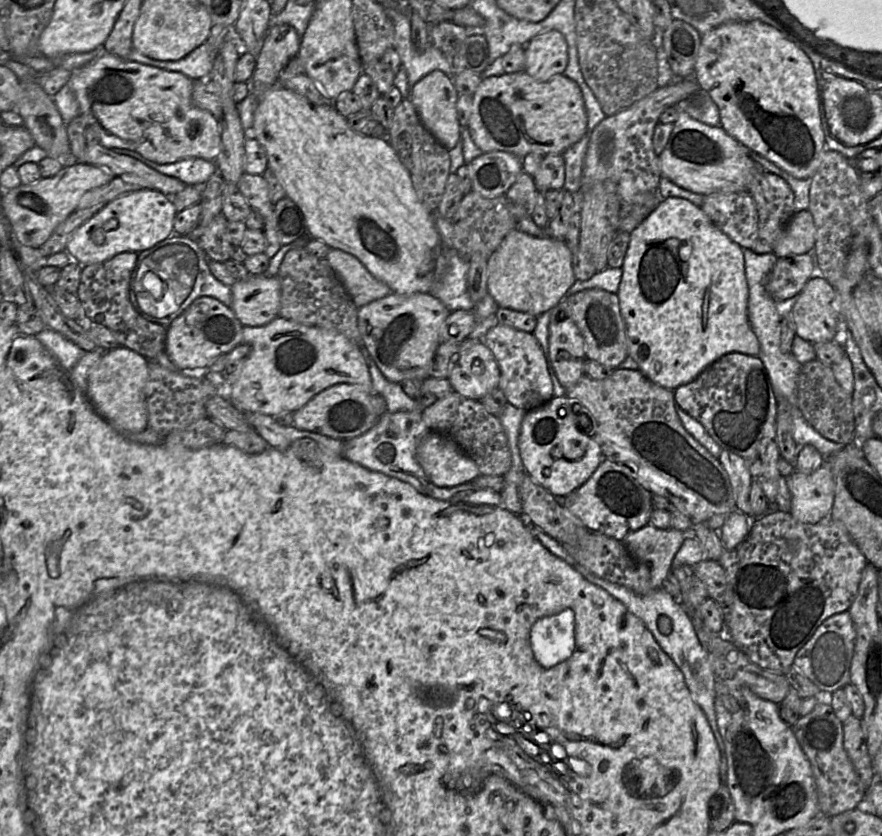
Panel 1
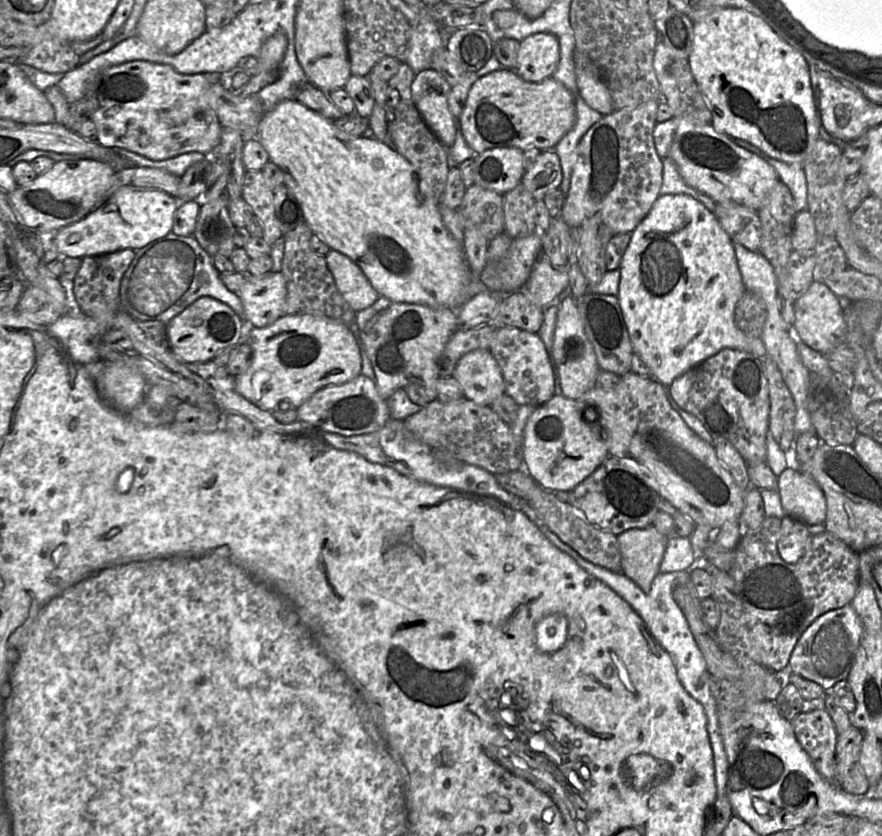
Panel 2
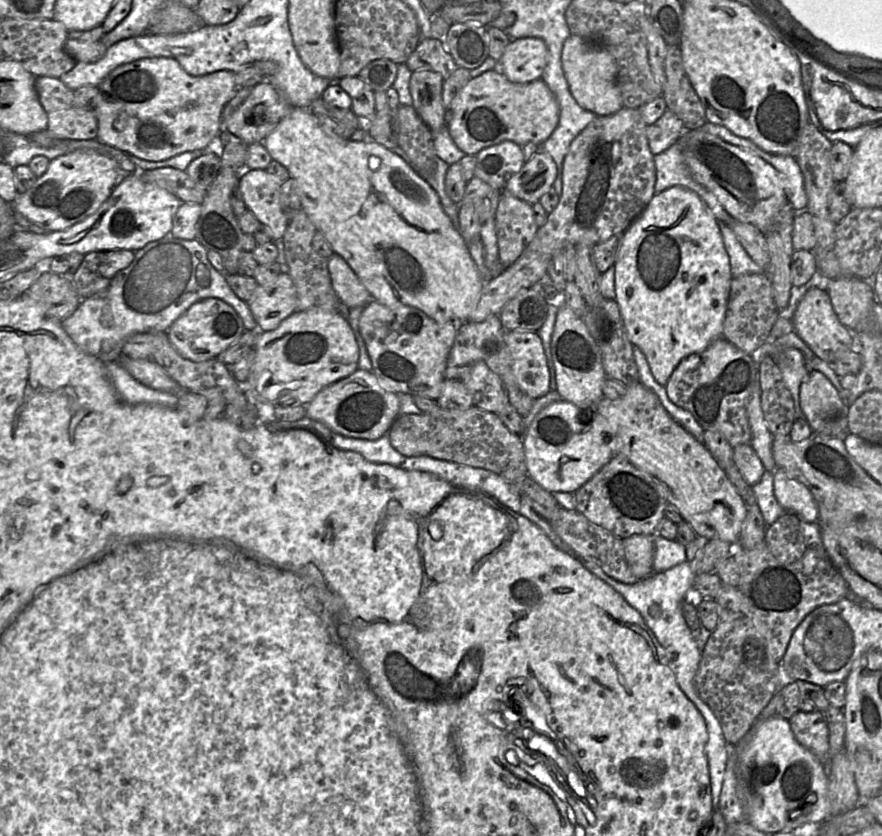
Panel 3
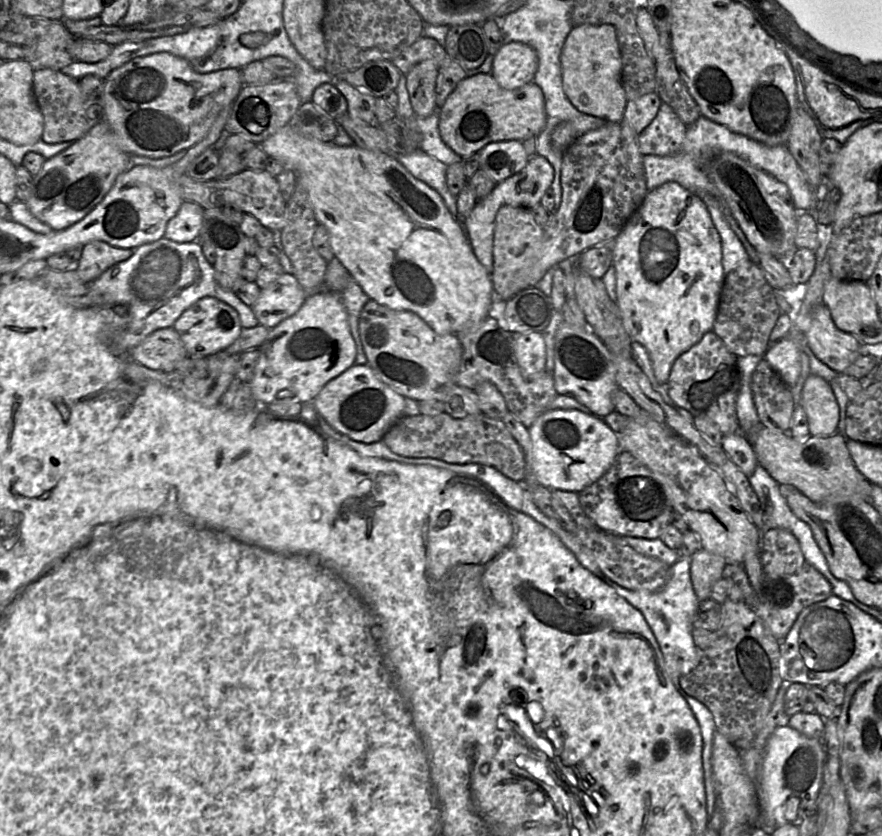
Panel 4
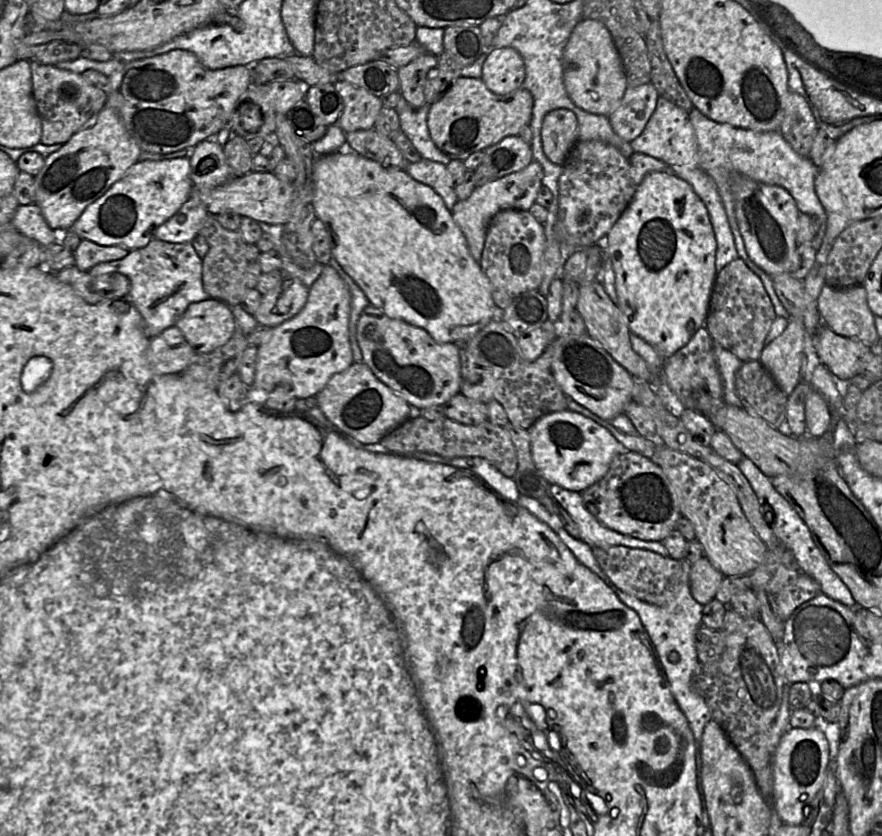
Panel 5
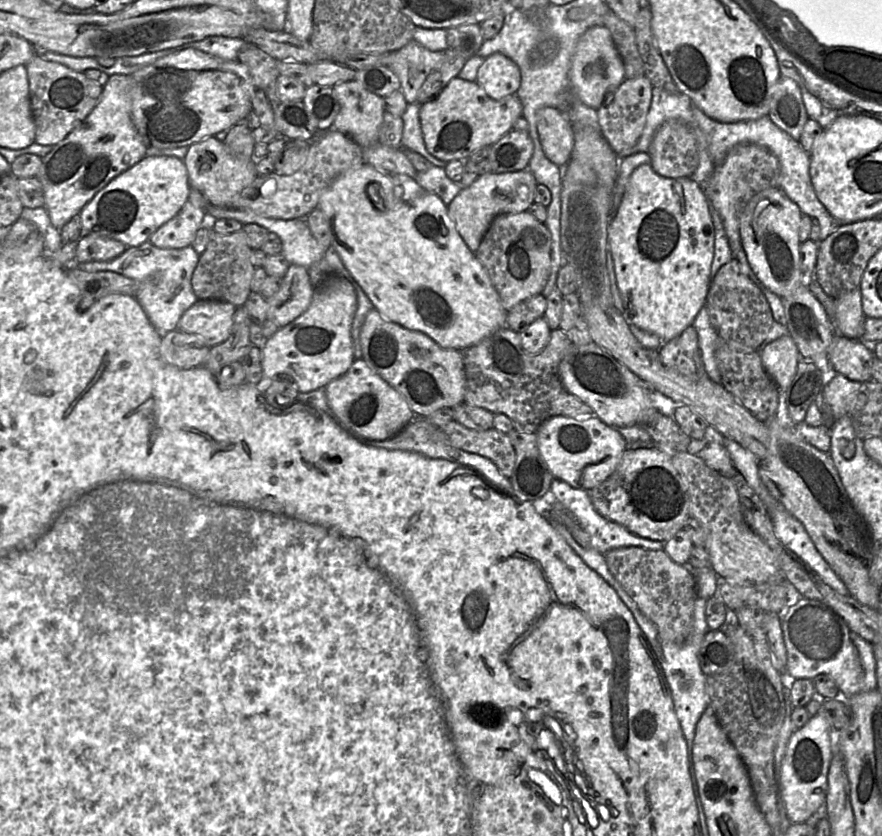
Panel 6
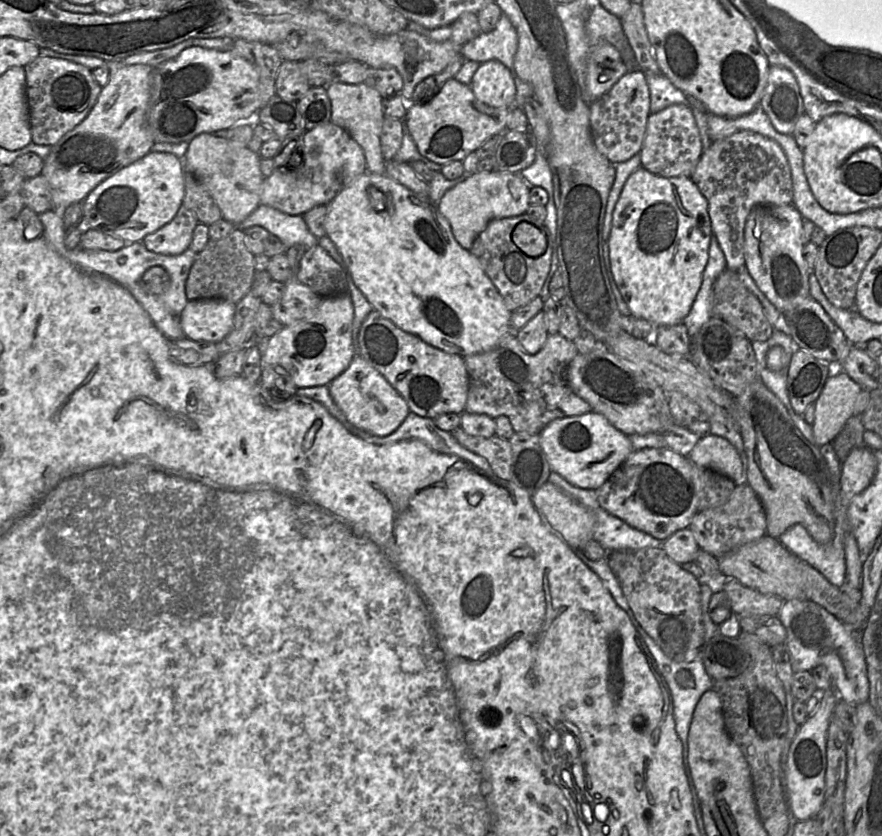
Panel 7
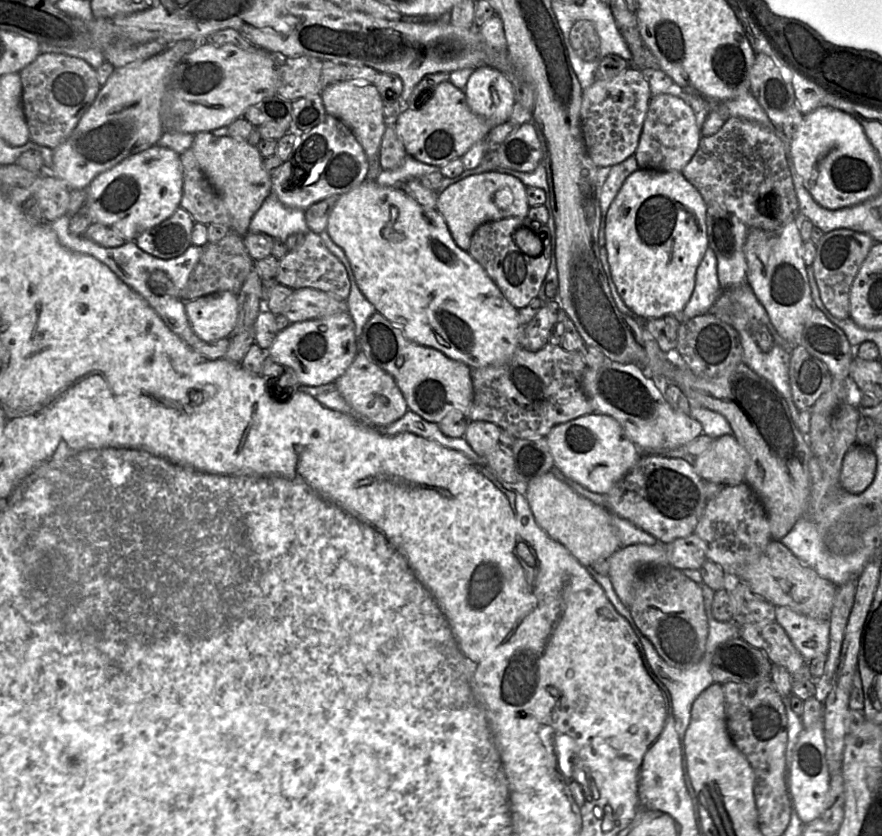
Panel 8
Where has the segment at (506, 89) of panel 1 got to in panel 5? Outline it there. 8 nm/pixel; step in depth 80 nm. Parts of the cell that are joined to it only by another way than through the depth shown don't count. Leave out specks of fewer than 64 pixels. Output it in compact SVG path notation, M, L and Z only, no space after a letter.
M459 77L457 78L443 95L443 97L435 102L434 104L430 105L430 110L427 117L427 126L431 136L432 141L435 145L440 149L443 153L445 153L451 160L461 160L464 161L467 159L471 154L485 150L486 148L499 143L503 138L508 136L518 136L520 130L524 126L528 126L531 118L532 118L532 110L534 105L534 99L531 92L523 87L505 95L497 95L490 91L488 87L485 85L481 78L467 78L467 77Z

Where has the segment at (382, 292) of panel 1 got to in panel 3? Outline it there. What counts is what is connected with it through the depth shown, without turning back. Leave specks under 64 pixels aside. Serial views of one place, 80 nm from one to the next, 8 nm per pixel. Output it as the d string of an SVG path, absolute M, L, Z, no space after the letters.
M333 253L328 258L328 270L337 297L348 309L365 307L372 300L370 292L339 254Z

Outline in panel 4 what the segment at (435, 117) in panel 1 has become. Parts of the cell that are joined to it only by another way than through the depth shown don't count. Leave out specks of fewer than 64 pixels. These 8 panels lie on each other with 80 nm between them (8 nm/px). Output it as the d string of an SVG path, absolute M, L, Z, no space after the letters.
M431 61L422 62L406 74L407 90L416 116L426 118L436 109L436 80L438 66Z

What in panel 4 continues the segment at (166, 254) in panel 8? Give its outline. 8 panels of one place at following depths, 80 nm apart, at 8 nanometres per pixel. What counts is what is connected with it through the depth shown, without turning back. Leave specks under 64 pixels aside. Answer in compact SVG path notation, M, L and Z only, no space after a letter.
M184 201L177 214L167 223L164 238L179 243L198 241L204 210L197 203Z

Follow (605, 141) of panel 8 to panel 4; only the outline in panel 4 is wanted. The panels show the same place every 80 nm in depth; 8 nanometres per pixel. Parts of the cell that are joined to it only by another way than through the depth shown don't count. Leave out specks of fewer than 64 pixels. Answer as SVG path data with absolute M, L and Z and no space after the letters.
M656 92L645 94L637 99L628 100L621 125L629 125L640 134L657 115L662 100Z

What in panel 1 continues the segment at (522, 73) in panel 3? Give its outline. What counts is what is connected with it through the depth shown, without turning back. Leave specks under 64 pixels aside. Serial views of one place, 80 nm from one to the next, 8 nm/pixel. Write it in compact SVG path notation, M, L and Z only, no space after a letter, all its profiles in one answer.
M556 30L536 35L525 45L524 54L524 72L539 81L563 74L568 64L566 39Z

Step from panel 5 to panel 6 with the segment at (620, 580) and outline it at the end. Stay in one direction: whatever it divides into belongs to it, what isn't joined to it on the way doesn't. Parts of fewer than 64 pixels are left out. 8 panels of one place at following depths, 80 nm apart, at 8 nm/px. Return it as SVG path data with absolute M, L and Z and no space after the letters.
M619 547L604 554L608 568L639 610L658 629L661 641L684 645L692 632L697 599L695 577L683 565L671 560L664 550Z

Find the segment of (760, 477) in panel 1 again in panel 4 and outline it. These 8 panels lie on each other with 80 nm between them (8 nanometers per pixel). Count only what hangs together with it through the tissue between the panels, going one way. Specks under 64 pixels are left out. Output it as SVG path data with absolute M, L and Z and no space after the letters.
M710 331L675 360L665 385L670 398L677 406L689 411L693 417L710 420L723 435L729 435L741 432L736 412L736 399L741 383L742 373L738 357Z

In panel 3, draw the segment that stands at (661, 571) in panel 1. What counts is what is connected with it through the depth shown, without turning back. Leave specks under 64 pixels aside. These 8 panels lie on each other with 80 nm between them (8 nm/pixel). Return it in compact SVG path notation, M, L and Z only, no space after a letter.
M632 535L623 539L623 544L626 561L634 575L645 579L654 573L654 535Z

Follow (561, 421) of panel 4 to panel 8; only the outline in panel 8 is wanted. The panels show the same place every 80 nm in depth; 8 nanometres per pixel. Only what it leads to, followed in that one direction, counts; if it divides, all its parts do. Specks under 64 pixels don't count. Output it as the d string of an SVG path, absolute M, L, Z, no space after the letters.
M597 412L556 425L546 439L554 465L569 479L603 496L607 496L641 455L613 417Z

